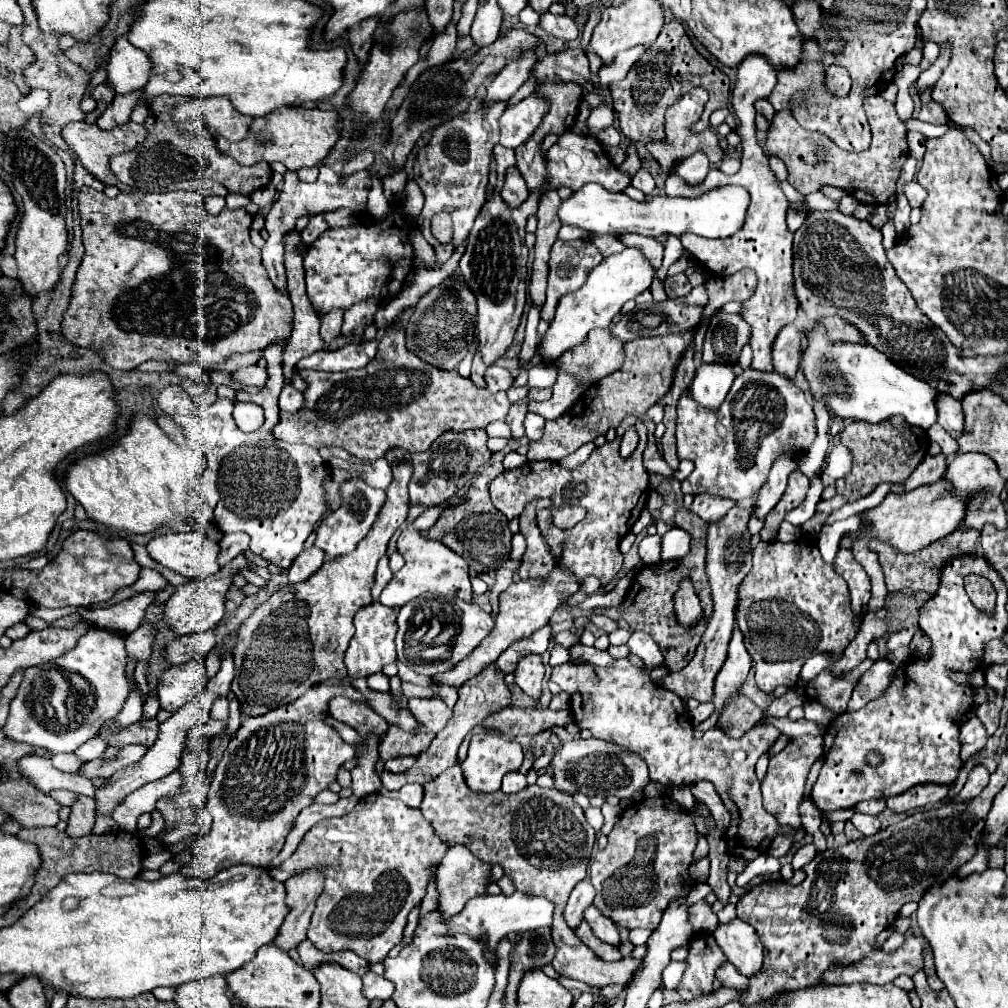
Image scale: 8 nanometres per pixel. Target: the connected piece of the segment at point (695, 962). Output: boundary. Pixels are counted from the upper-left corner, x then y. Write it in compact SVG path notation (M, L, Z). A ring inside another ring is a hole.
M712 934L696 936L690 942L688 968L684 972L684 978L680 980L680 986L676 988L680 998L684 1002L690 1002L698 996L714 992L714 974L724 962L728 962L728 958L720 950Z

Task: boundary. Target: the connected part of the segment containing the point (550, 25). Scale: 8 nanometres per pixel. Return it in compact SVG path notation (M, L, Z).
M544 12L542 14L542 20L540 20L540 26L548 34L558 36L562 40L576 40L580 36L576 22L572 18L566 18L566 16L554 16L550 12Z

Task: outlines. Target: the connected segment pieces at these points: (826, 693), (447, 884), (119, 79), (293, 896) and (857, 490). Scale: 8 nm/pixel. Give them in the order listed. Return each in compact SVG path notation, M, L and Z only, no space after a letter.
M864 660L862 664L858 664L850 672L844 672L840 678L832 676L830 668L826 668L812 682L808 682L806 696L820 702L826 708L830 708L832 712L842 714L846 710L846 704L850 700L854 684L870 666L872 666L872 660Z
M452 846L436 870L436 888L440 906L464 906L470 898L486 894L486 886L492 884L492 866L478 860L466 846Z
M126 36L116 38L110 60L108 60L108 82L114 92L132 92L144 88L150 80L150 58L136 46L128 42Z
M300 874L286 882L286 902L290 906L290 914L278 930L274 938L274 946L288 952L296 948L302 940L306 940L306 932L310 926L310 916L316 904L316 894L320 894L324 878L318 874Z
M852 422L840 434L840 442L850 448L854 456L852 470L836 482L836 490L848 502L868 496L882 482L904 482L928 452L928 436L920 428Z

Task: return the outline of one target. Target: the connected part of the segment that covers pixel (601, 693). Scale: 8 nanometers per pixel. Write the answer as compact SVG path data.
M628 658L622 660L614 660L612 666L608 668L600 668L600 666L572 666L572 664L562 664L556 666L552 670L552 682L556 682L564 692L568 692L570 698L570 708L572 714L576 718L576 724L580 728L586 728L592 732L594 738L598 740L606 740L612 744L618 744L624 750L636 752L638 756L642 756L648 764L648 772L650 772L650 780L660 782L662 786L684 786L684 784L692 784L696 780L710 780L724 804L724 808L730 812L732 816L732 824L736 824L736 840L738 844L746 846L746 848L756 848L756 852L748 852L746 854L746 862L750 862L748 858L756 858L758 854L766 854L766 850L770 848L770 842L776 836L786 836L792 840L792 844L800 842L806 836L806 830L800 828L784 828L782 824L778 824L776 818L772 818L772 814L768 814L762 806L762 798L760 798L760 782L756 778L754 766L756 760L760 758L762 752L766 752L780 736L780 730L774 726L760 726L760 728L752 728L748 730L748 734L744 734L740 739L724 736L724 732L718 728L711 728L706 731L703 737L696 739L692 736L692 726L690 726L690 716L688 710L682 702L682 698L676 698L676 694L668 694L668 690L660 690L660 686L652 684L652 678L648 674L648 670L640 670L638 666L632 666L628 662Z

